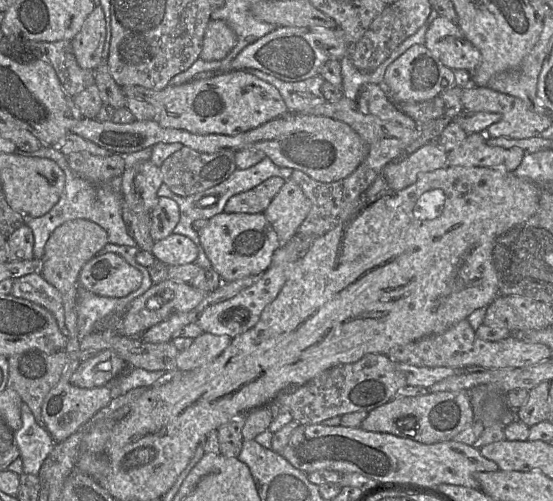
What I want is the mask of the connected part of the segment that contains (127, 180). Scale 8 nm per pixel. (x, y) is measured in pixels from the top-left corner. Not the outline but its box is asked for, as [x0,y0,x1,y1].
[121,160,163,213]

